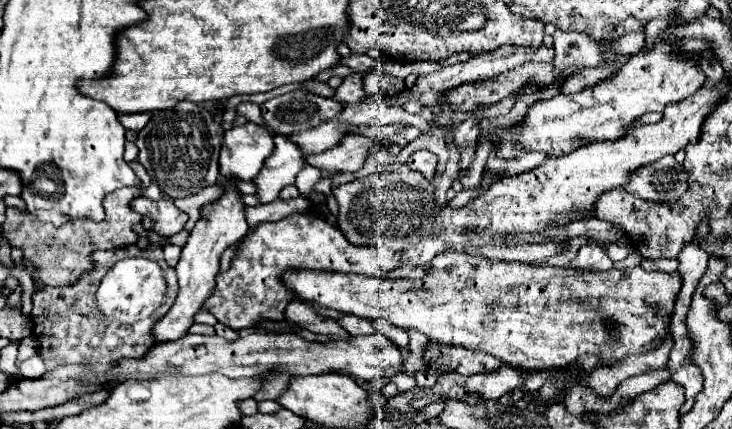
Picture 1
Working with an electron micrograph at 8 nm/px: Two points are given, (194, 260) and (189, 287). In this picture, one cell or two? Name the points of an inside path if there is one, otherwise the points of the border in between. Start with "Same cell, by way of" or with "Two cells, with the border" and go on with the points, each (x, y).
Same cell, by way of (190, 287)

